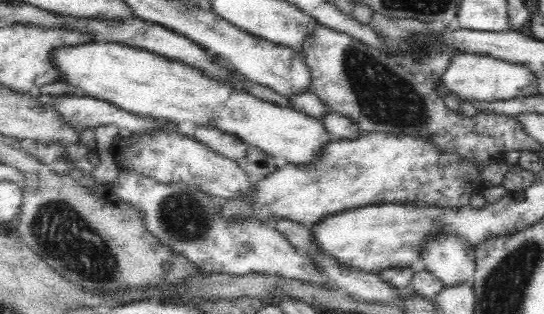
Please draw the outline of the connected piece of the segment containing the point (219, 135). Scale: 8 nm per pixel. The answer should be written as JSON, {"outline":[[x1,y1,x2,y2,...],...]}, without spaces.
{"outline":[[197,126,193,137,229,160,243,160,247,156,247,143,217,128]]}

